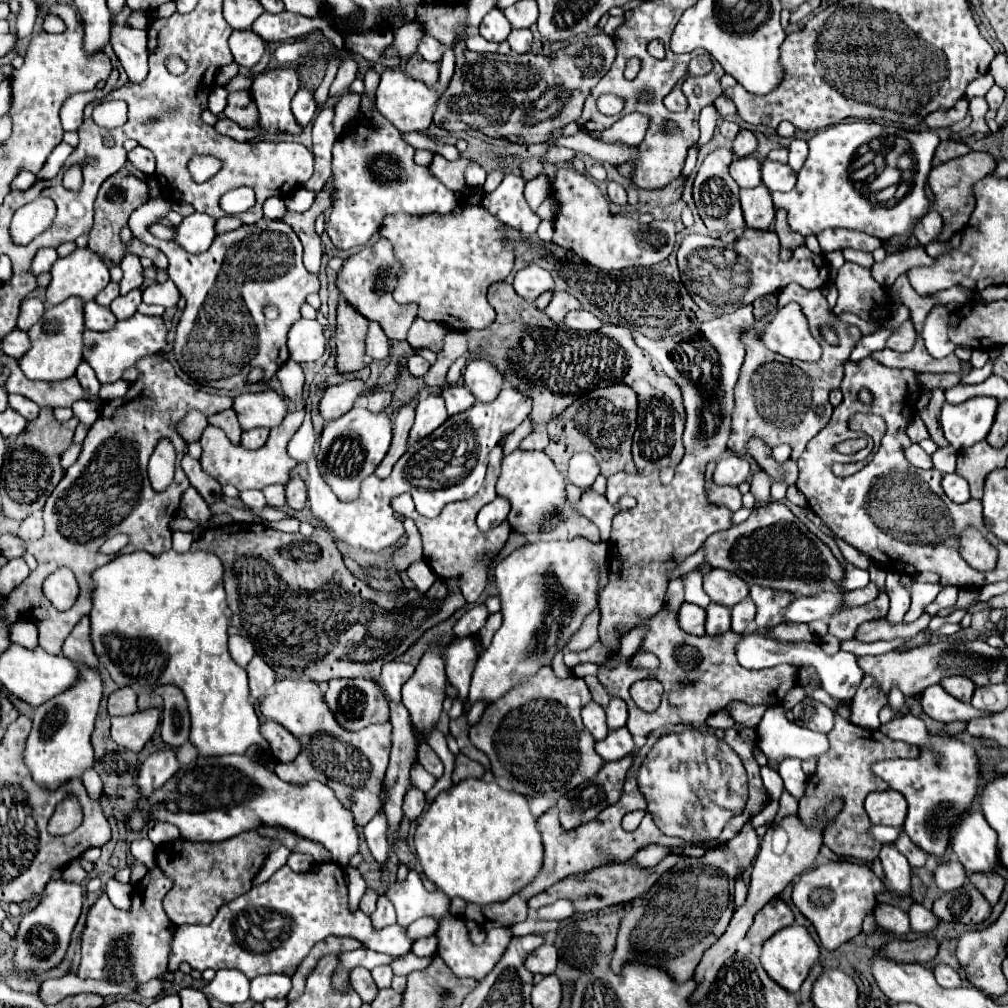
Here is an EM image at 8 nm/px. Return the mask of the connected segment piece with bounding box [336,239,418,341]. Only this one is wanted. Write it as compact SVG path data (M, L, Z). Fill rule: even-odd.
M378 239L372 247L364 247L362 251L350 255L344 261L336 277L336 287L348 305L352 305L368 321L376 321L392 341L400 341L406 339L406 331L416 319L418 309L414 305L400 305L394 301L392 291L396 281L398 281L398 263L394 263L390 241Z

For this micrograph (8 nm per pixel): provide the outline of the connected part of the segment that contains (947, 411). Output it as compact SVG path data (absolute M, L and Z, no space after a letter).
M972 397L960 405L944 403L940 423L950 445L960 451L986 439L996 407L998 399L994 397Z

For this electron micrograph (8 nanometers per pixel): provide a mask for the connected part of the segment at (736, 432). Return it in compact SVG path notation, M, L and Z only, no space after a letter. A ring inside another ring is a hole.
M792 283L780 291L778 309L792 301L802 307L802 313L810 323L812 335L822 345L822 357L818 363L806 365L802 361L790 361L766 349L760 341L760 335L762 335L762 329L768 325L771 314L762 318L762 321L758 321L752 331L744 333L742 341L746 343L746 357L734 387L732 430L728 439L728 447L740 455L746 455L744 443L750 437L762 437L770 447L776 447L782 443L792 445L792 459L798 459L806 443L830 420L833 412L833 406L829 401L830 391L834 387L840 387L844 377L844 361L850 357L852 349L862 337L856 325L848 325L832 313L826 297L818 289L810 291ZM822 321L834 321L834 329L840 339L838 345L828 345L826 341L822 341L822 337L818 335L818 325Z

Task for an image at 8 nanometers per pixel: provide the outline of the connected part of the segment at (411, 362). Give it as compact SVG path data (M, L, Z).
M412 355L410 359L408 359L408 371L414 375L414 377L424 377L426 375L426 371L428 371L428 361L426 359L422 359L420 355Z

